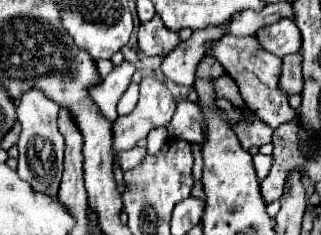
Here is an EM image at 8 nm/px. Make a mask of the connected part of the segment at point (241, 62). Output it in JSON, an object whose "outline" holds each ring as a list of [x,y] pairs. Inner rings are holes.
{"outline":[[[226,35],[208,51],[208,55],[216,57],[224,65],[228,75],[236,81],[236,85],[240,89],[240,95],[244,97],[248,109],[260,121],[264,121],[266,125],[276,129],[278,125],[282,125],[282,123],[290,121],[290,117],[294,117],[294,109],[288,105],[286,93],[282,93],[282,89],[278,85],[278,77],[282,73],[282,59],[278,59],[276,55],[262,49],[258,45],[256,37]]]}

